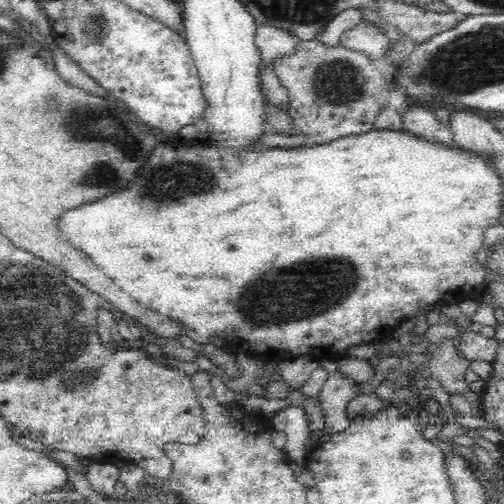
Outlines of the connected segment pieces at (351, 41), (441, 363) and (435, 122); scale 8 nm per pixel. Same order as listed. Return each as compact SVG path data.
M365 19L342 32L341 45L366 55L370 60L385 56L391 47L386 32Z
M459 337L442 338L436 346L434 360L427 363L432 376L439 379L449 395L460 395L466 398L473 408L474 416L484 416L481 398L470 391L470 387L464 380L466 370L470 369L473 362L467 361L459 354Z
M410 105L410 109L402 116L401 132L410 134L416 139L434 142L434 145L446 146L452 149L455 146L451 128L443 126L433 111L428 108Z

